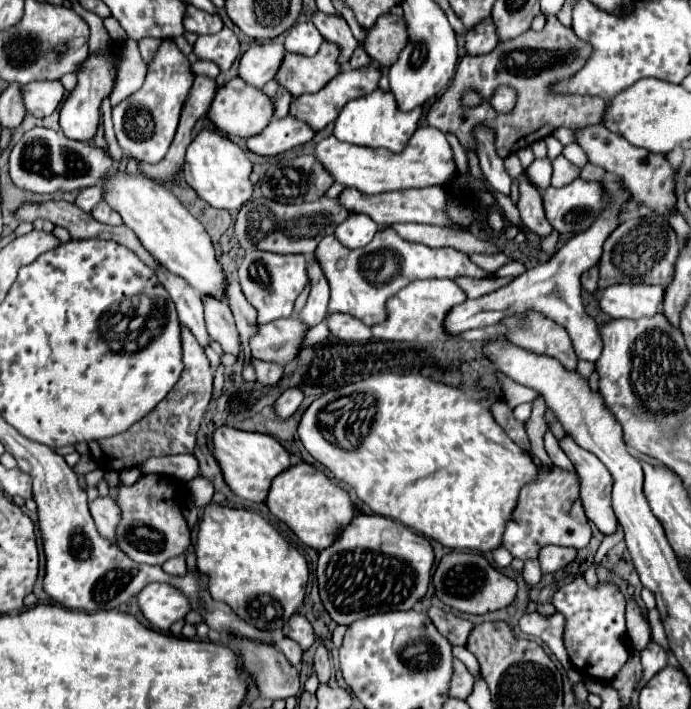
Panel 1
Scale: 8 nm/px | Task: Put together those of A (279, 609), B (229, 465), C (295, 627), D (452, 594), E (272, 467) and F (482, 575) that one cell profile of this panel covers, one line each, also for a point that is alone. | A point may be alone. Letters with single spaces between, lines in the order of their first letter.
A
B E
C
D F

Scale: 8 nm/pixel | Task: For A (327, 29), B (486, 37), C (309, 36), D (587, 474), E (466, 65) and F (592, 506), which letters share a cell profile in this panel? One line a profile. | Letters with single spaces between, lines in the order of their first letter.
A
B
C
D F
E

